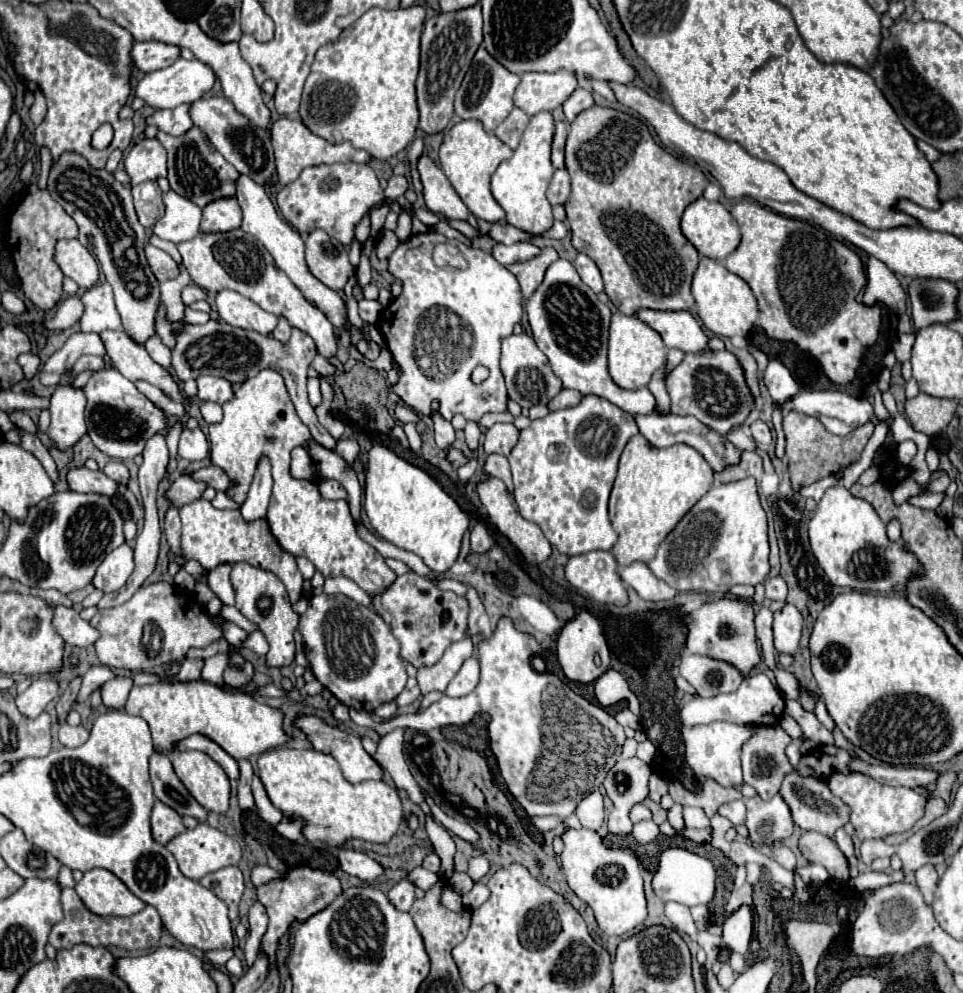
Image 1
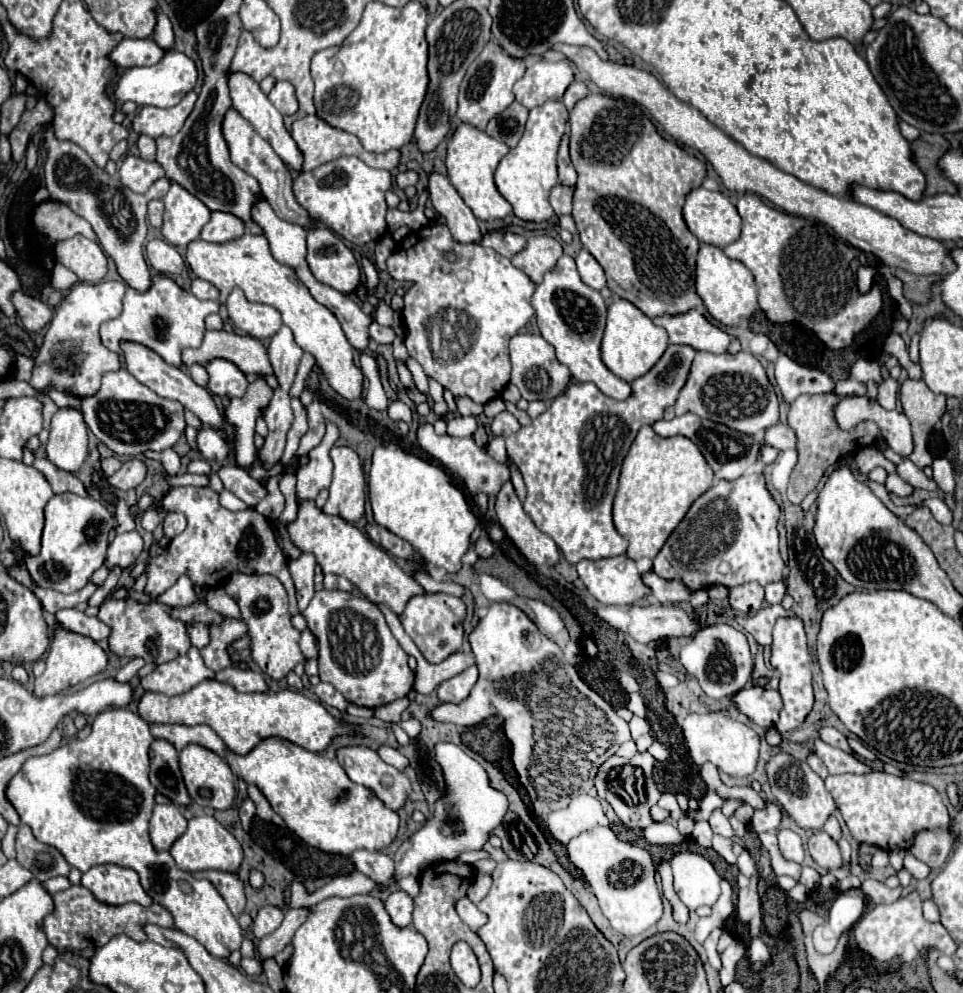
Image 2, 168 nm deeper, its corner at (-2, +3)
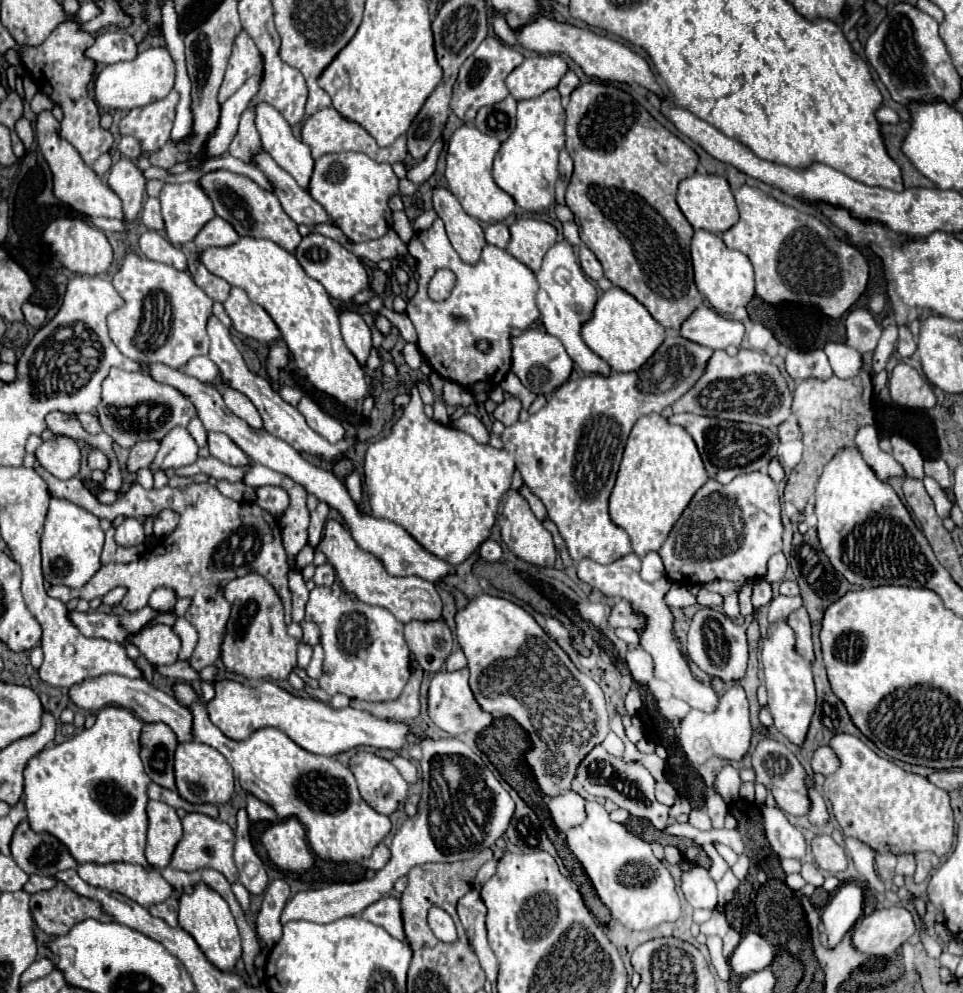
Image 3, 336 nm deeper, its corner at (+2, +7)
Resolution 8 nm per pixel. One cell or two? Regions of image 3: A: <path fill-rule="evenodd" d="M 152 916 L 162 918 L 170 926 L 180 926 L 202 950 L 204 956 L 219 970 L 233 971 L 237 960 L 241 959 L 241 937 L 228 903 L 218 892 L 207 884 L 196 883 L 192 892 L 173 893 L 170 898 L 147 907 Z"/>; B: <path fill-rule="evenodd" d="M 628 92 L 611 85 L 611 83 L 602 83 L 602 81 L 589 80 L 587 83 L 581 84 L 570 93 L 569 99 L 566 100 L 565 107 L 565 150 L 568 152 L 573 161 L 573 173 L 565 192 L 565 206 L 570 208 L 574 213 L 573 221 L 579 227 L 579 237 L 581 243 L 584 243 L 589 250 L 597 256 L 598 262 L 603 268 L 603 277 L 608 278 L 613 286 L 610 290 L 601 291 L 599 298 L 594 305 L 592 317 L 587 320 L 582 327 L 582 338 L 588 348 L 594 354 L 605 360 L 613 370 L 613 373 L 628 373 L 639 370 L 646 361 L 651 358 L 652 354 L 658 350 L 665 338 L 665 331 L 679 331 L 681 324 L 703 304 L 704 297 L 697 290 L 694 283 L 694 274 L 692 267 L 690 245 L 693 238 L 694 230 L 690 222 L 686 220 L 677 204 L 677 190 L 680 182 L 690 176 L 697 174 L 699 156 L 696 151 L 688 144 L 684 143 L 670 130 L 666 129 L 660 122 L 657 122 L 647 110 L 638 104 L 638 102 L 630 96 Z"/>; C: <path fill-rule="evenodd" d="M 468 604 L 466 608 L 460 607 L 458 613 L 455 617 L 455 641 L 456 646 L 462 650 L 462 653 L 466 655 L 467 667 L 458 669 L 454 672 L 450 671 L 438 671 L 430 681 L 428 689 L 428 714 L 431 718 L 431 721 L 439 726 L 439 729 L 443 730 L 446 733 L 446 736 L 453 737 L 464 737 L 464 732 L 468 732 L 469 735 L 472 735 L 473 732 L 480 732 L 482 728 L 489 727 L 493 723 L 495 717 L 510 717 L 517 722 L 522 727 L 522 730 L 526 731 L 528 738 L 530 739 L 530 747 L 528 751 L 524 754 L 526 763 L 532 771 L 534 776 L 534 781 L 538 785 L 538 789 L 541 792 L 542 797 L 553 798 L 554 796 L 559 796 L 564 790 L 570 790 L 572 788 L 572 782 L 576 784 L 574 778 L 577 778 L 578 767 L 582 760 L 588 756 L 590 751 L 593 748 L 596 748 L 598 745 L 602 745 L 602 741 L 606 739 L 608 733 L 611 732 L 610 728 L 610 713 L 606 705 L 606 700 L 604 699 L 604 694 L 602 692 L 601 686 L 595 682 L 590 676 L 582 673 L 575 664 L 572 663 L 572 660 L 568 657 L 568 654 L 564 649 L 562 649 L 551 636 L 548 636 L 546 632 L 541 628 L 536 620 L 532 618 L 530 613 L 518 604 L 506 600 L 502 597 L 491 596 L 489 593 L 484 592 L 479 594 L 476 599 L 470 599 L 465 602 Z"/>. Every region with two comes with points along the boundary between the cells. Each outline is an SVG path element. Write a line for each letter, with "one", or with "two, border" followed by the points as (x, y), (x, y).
A: two, border (177, 894), (177, 923), (179, 925)
B: two, border (613, 285), (627, 291), (665, 330)
C: two, border (467, 667), (468, 684), (474, 699), (493, 718)

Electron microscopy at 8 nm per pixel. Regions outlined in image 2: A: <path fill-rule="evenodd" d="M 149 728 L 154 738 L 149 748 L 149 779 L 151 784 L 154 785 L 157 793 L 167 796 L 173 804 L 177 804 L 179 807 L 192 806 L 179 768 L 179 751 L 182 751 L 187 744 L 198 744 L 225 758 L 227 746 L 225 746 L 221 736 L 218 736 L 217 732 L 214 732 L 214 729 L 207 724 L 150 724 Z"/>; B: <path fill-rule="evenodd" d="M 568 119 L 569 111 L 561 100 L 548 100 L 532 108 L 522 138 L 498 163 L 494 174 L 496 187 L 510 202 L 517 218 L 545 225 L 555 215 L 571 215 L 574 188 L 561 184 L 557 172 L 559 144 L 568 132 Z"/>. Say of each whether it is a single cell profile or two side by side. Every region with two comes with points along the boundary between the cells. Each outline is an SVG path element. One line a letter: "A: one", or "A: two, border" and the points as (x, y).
A: two, border (154, 738), (167, 739), (178, 751)
B: two, border (559, 183), (548, 195), (549, 203), (555, 214)

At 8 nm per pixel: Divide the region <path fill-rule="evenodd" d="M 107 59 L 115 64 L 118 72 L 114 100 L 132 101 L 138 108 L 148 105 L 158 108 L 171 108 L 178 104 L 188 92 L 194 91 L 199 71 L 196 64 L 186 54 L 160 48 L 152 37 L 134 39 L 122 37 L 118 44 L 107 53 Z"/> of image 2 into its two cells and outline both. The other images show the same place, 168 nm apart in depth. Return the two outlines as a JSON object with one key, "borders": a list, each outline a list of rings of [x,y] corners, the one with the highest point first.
{"borders":[[[[122,37],[110,53],[107,53],[107,59],[111,60],[118,70],[123,70],[157,64],[165,51],[152,40],[152,37],[144,39]]],[[[165,51],[162,59],[151,66],[132,67],[118,72],[114,100],[132,101],[138,108],[148,105],[158,108],[171,108],[178,104],[188,92],[194,91],[199,71],[196,64],[186,54],[178,51]]]]}

